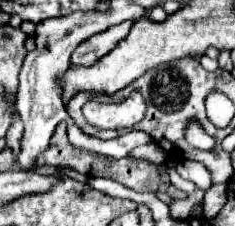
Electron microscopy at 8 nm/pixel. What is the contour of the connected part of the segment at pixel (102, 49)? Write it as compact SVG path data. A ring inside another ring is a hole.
M127 20L117 26L111 26L105 32L99 32L99 34L83 40L71 54L71 66L93 66L99 58L109 54L117 46L119 40L123 40L129 34L131 24L133 22Z

